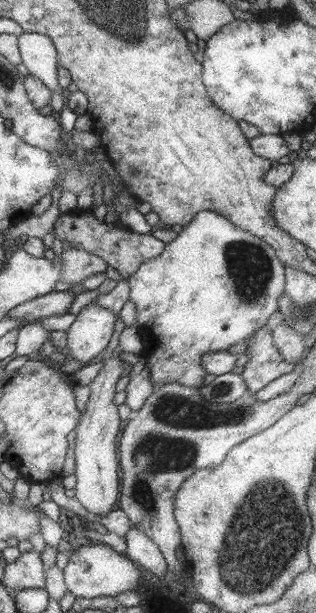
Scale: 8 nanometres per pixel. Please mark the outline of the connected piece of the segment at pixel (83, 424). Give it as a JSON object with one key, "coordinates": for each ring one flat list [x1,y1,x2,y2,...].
{"coordinates":[[117,348,112,356,105,354,104,363,100,374,94,378,94,382,90,382,89,386,92,389,90,400,86,404,86,412,82,414,82,419,79,419,75,431,76,436,76,486,75,498,78,503,82,504,88,512,100,515,102,517,108,516,110,512,116,510,116,503,118,503,118,495,120,495,120,477,118,471,118,433,120,433,120,417,118,417,118,409,116,404,112,402,114,394,116,393,116,383,122,375,124,363,120,358,120,349]]}

